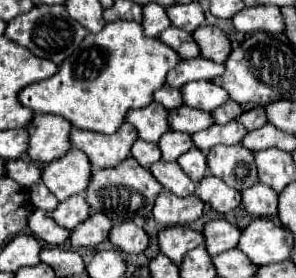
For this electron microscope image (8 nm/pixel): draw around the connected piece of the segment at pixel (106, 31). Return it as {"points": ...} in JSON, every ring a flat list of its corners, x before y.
{"points":[[116,20,106,24,98,34,88,34,86,40,82,40,78,52,66,58,54,76,26,86,24,92,18,94,18,102,34,110,36,114,58,114,80,130,114,134,124,122,124,116,130,108,144,108,152,102,152,92,164,86,166,74,178,62,180,62,178,54,172,52,172,48,168,48,158,38,144,36,140,24,128,20]]}

